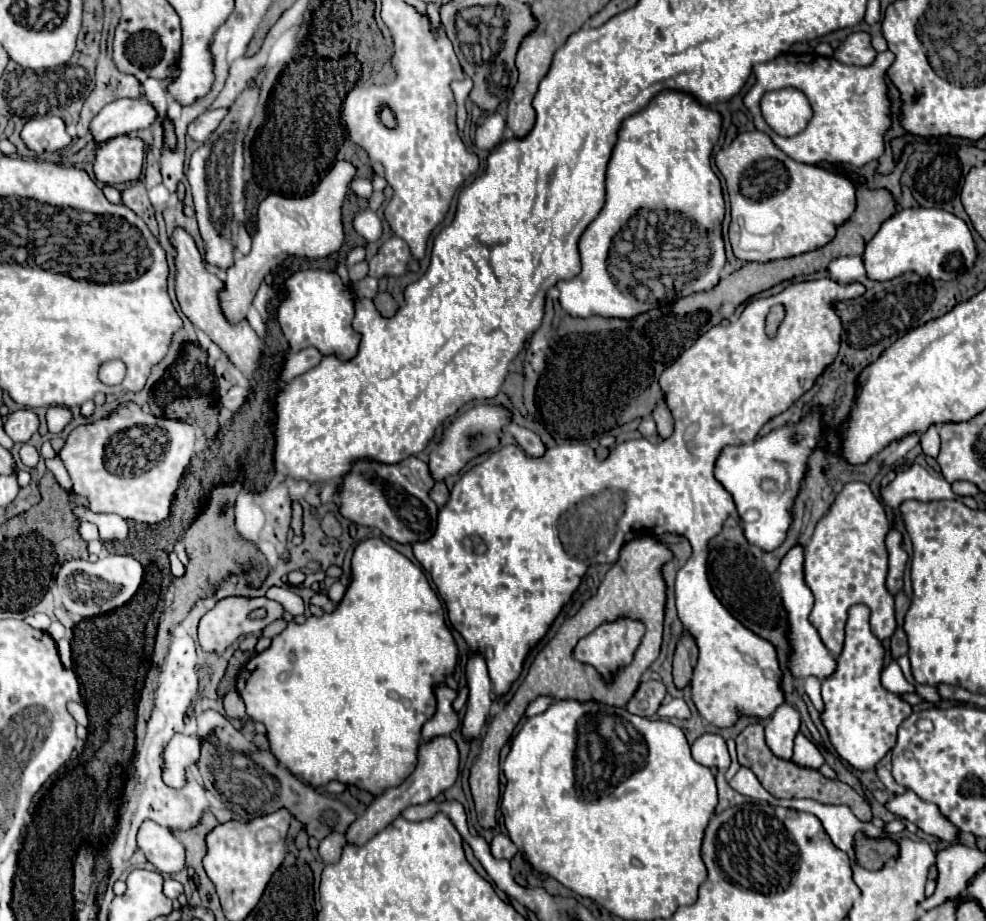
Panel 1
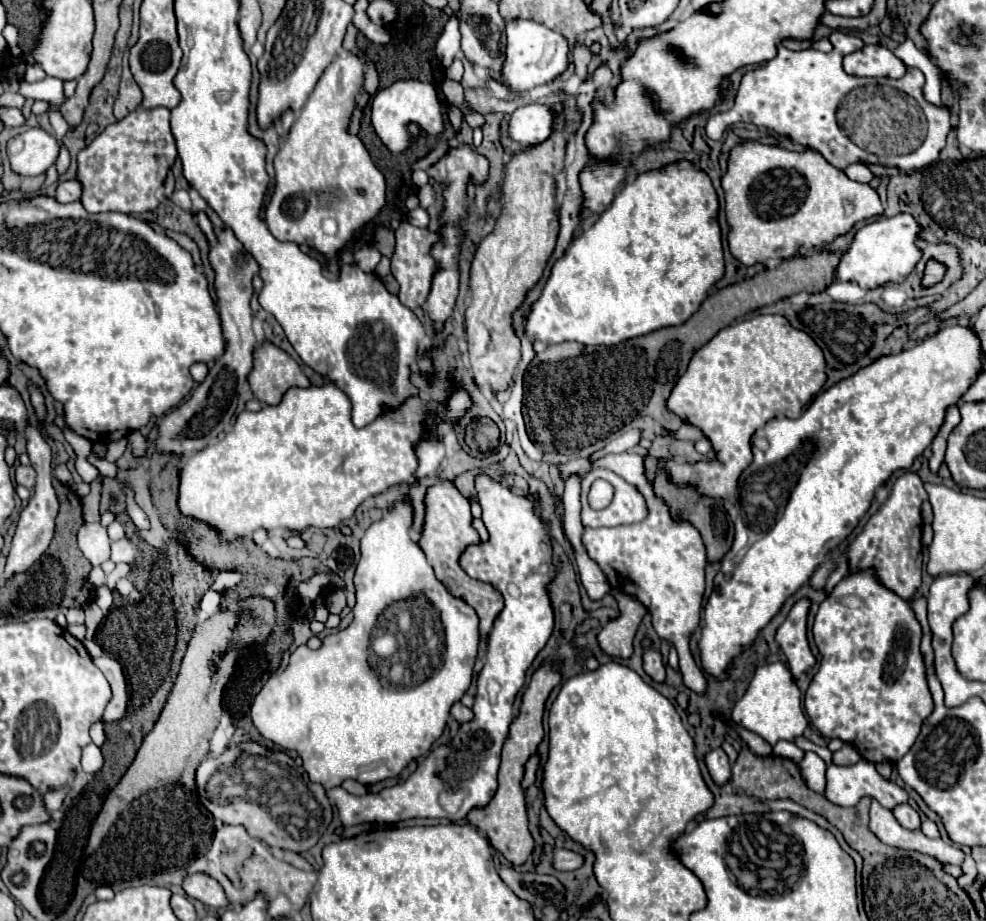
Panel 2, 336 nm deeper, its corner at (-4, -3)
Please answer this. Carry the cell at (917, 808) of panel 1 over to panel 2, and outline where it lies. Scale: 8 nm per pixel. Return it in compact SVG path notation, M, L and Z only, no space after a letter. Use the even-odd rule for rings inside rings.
M860 759L856 765L844 765L844 767L842 765L834 765L834 763L828 765L826 781L828 781L826 783L826 797L828 797L828 801L832 801L834 805L840 805L840 807L852 807L862 797L874 797L886 809L892 809L892 807L908 801L908 795L906 795L906 791L902 787L898 787L894 781L884 779L876 771L874 763L864 761L864 759Z

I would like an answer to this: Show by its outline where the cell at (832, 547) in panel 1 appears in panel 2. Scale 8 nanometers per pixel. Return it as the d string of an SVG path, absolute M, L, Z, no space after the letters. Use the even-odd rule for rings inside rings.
M906 473L902 475L892 489L892 495L886 499L882 509L870 517L864 531L850 543L848 559L850 571L876 567L878 579L898 593L902 599L910 601L920 587L922 571L922 515L920 505L928 499L920 475Z

